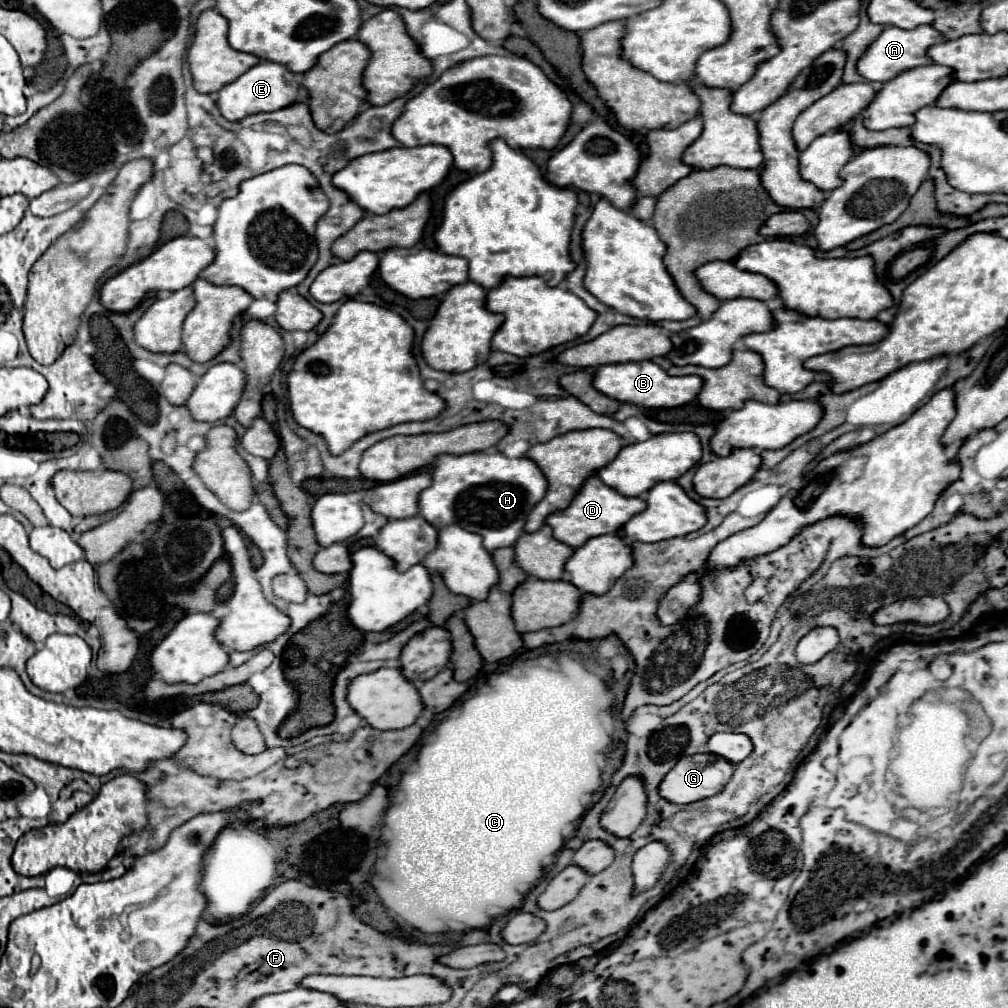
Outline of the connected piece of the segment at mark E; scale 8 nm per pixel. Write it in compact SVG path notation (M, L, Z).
M262 61L262 63L254 65L252 69L248 69L236 81L222 87L218 91L218 101L216 103L218 103L218 109L224 115L224 119L240 121L240 119L244 119L248 115L254 115L254 113L278 111L278 109L288 107L296 99L298 89L300 89L300 85L298 85L294 73L290 73L284 65L272 63L272 61Z

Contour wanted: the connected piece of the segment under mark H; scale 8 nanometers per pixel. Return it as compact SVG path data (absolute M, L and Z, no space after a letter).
M478 451L468 455L438 455L430 469L432 483L418 495L418 509L420 515L434 527L446 527L446 525L460 525L466 531L478 533L482 537L482 545L488 551L500 549L500 547L512 547L516 539L524 531L524 523L532 507L546 495L546 477L538 469L538 465L532 459L520 457L520 459L508 459L498 451Z

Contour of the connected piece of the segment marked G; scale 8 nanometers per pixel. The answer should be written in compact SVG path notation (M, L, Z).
M708 753L688 755L688 757L682 757L672 767L672 771L668 771L664 775L664 779L660 781L660 787L658 787L658 795L662 799L668 799L670 803L676 803L676 805L694 803L694 801L700 801L700 799L720 793L724 789L724 785L730 781L732 771L734 771L734 765L720 759L718 755L708 755Z

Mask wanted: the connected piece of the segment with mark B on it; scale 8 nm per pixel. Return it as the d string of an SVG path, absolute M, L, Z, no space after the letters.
M640 361L640 363L602 365L594 371L592 385L602 395L608 395L610 399L616 399L622 403L632 403L632 405L646 407L646 409L672 409L672 407L680 407L680 405L694 401L702 387L702 379L696 375L670 377L660 365L652 361Z

